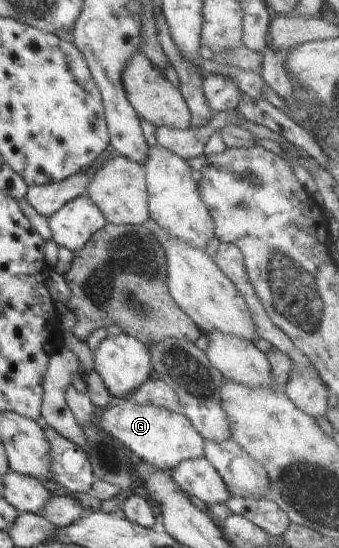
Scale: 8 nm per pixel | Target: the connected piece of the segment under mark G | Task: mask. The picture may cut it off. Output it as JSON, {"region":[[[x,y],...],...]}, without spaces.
{"region":[[[124,399],[120,405],[97,410],[93,421],[100,430],[134,452],[135,457],[151,463],[163,472],[174,469],[183,461],[202,458],[205,455],[205,439],[182,413],[156,406],[141,406]]]}

